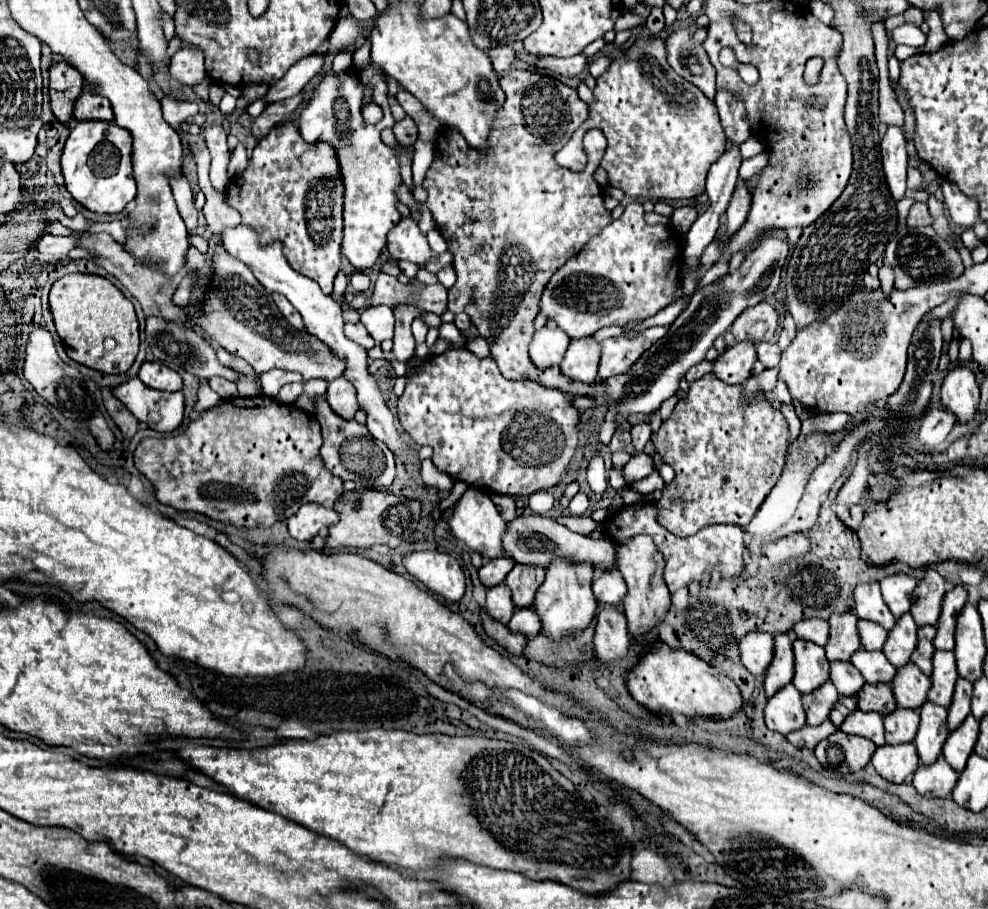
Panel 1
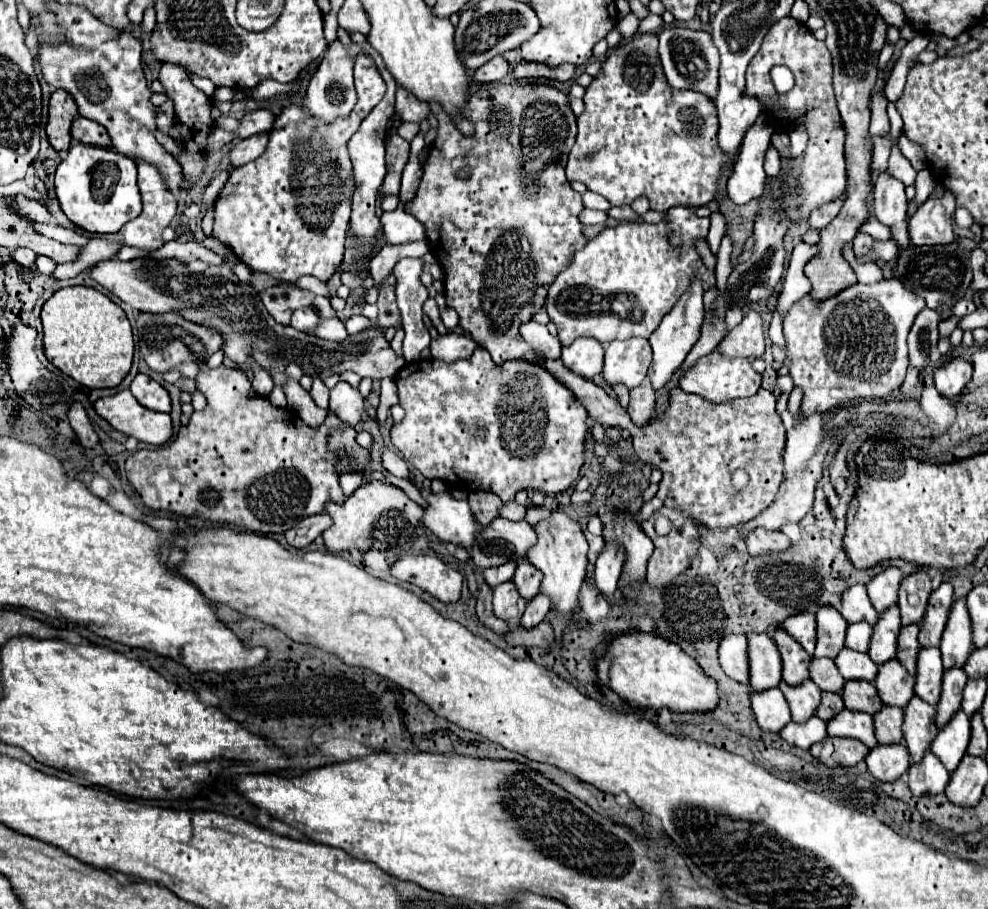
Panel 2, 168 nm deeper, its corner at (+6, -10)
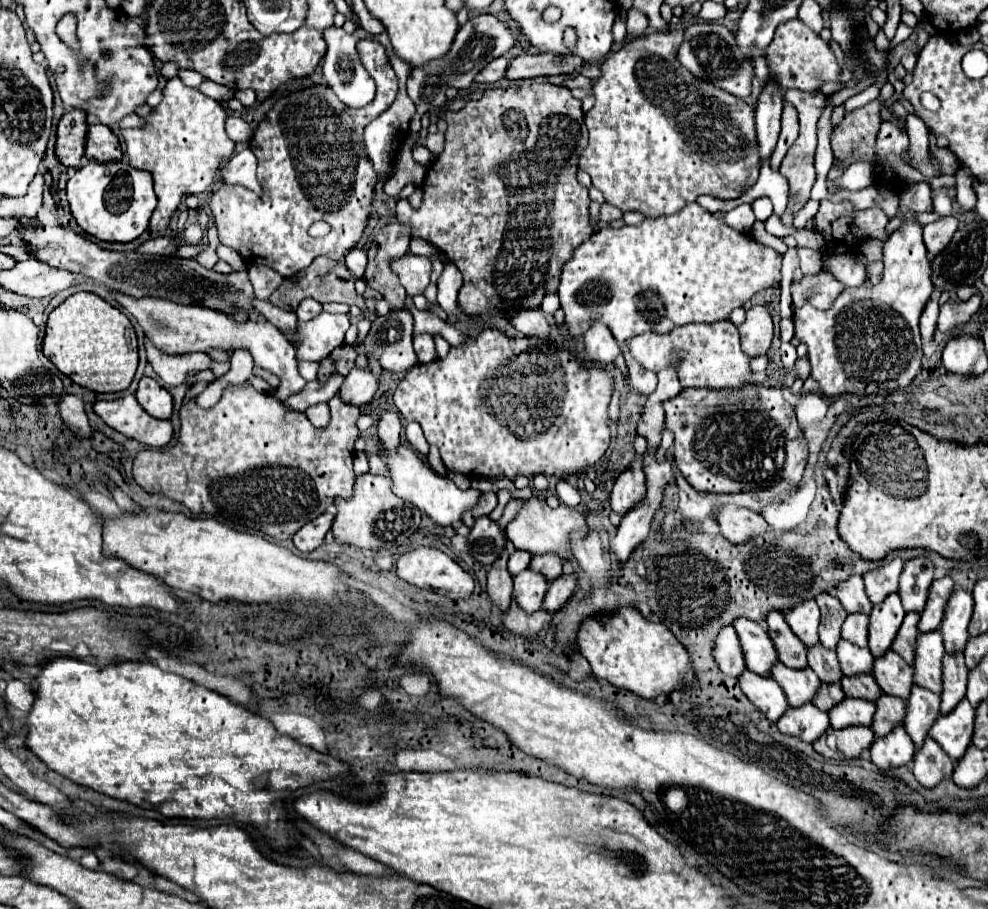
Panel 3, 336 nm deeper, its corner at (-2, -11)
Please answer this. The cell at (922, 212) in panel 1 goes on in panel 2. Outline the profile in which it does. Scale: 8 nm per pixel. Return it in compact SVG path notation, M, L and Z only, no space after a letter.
M944 193L944 197L930 197L918 207L910 219L910 239L914 245L946 245L954 241L952 215L956 203L954 193Z

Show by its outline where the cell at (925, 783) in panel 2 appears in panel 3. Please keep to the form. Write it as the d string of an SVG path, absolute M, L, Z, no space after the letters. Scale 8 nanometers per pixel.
M926 738L924 746L914 754L912 772L924 788L934 788L936 784L952 776L954 762L932 738Z

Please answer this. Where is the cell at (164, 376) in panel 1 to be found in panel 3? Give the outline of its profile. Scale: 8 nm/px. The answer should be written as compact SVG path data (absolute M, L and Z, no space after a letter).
M144 376L138 384L136 398L140 406L154 418L170 418L172 414L172 396L154 380Z

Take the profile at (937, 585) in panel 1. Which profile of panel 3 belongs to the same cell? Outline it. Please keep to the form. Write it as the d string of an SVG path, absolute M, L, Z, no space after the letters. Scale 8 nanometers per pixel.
M920 556L914 560L908 560L902 578L898 596L902 598L902 606L906 612L922 612L928 600L928 590L934 582L934 564L928 556Z

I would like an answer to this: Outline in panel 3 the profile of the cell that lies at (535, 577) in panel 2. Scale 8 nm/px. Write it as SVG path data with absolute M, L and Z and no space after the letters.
M544 554L542 558L532 558L530 568L540 572L548 582L552 582L552 580L556 580L562 574L562 560L554 558L550 554Z

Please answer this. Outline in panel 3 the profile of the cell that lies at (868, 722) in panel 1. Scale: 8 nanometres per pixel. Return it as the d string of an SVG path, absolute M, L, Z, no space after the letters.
M846 698L838 708L830 710L830 726L834 730L848 728L848 726L872 726L876 706L874 702L864 702L860 698Z

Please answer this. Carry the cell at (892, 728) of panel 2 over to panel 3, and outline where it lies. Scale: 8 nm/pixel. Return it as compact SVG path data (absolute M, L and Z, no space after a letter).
M882 694L882 698L876 702L872 730L878 738L888 736L896 726L904 724L904 718L906 718L906 702L902 698L890 698Z

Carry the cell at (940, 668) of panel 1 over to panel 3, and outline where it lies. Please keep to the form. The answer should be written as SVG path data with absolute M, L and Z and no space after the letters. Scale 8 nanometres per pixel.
M940 632L920 634L914 660L914 682L934 694L942 694L942 658L944 644Z

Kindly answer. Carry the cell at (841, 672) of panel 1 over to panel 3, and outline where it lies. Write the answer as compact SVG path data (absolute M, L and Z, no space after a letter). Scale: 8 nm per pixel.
M822 644L808 648L808 666L816 672L820 682L838 684L842 680L842 670L834 650L826 650Z

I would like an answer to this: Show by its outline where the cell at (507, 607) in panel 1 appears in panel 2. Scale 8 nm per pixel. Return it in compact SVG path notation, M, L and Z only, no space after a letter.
M506 581L494 589L494 613L510 627L520 625L528 601L514 589L514 581Z

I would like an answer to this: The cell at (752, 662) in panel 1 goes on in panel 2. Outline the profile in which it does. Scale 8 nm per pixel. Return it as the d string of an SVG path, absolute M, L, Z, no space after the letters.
M726 635L718 643L720 667L728 677L738 683L748 685L750 667L748 667L748 649L744 635Z

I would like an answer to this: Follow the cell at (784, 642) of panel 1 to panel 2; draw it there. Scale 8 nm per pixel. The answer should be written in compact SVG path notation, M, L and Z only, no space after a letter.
M746 633L750 685L756 691L778 687L782 681L782 661L776 643L766 633Z

